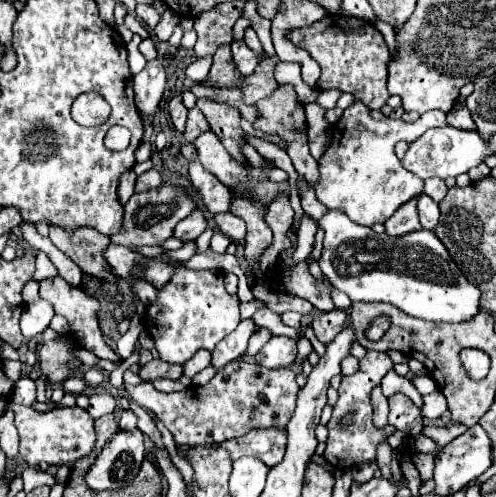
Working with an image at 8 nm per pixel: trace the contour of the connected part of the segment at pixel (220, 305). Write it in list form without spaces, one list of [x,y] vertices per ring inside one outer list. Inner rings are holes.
[[[160,255],[160,257],[148,257],[134,265],[134,275],[142,277],[144,265],[150,261],[164,261],[174,265],[174,273],[166,285],[158,289],[156,303],[146,307],[144,313],[144,327],[156,341],[156,349],[160,351],[160,359],[172,361],[172,363],[184,363],[192,359],[192,355],[200,349],[214,351],[218,341],[222,341],[236,325],[240,323],[240,311],[238,311],[238,297],[230,295],[224,289],[224,273],[218,269],[186,269],[182,261],[176,261],[172,257]]]

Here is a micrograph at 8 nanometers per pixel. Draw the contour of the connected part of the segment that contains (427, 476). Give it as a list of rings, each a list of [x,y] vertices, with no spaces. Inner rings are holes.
[[[437,452],[434,453],[416,453],[412,458],[416,468],[418,469],[421,480],[427,481],[433,479],[433,471],[435,467],[435,458]]]

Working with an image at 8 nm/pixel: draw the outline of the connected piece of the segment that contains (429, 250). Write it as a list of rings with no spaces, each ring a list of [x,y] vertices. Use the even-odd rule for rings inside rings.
[[[328,209],[320,217],[320,227],[326,233],[320,269],[332,281],[332,287],[344,291],[352,301],[390,303],[426,321],[464,323],[478,315],[480,289],[466,281],[432,231],[420,229],[404,237],[376,233],[374,237],[370,227],[360,227],[338,209]],[[350,265],[358,265],[360,273],[350,275]]]

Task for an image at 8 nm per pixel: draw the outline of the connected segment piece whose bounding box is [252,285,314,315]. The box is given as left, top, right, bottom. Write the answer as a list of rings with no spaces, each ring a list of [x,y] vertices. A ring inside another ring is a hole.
[[[256,285],[252,289],[254,297],[258,301],[264,301],[264,305],[270,309],[270,311],[276,311],[276,313],[282,313],[282,311],[298,311],[302,315],[312,315],[314,309],[312,305],[308,305],[306,299],[298,299],[298,297],[290,297],[290,295],[280,295],[276,291],[266,291],[262,285]]]

